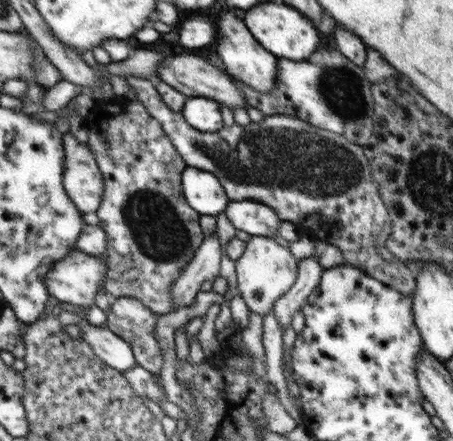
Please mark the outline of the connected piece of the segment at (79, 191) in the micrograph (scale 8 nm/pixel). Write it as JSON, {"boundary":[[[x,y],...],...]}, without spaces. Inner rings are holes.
{"boundary":[[[64,135],[63,176],[65,192],[82,215],[97,211],[105,191],[105,178],[100,163],[87,143],[80,144],[74,135]]]}

